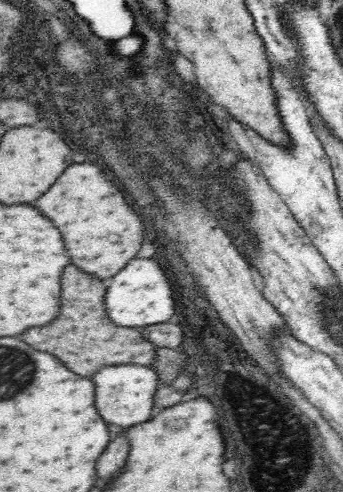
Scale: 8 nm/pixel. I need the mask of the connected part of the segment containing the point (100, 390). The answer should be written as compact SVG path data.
M105 366L93 376L95 404L101 416L117 426L132 427L153 418L154 396L161 384L157 372L147 366Z

